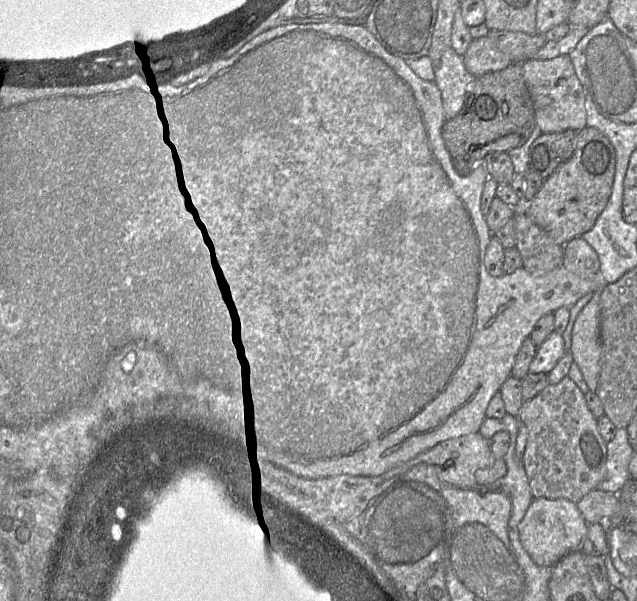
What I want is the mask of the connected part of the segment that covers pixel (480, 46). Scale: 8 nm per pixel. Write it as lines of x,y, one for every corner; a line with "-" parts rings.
489,36
473,39
463,60
468,72
475,77
505,69
513,63

